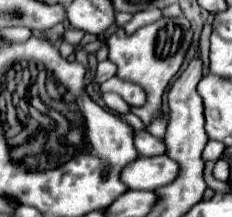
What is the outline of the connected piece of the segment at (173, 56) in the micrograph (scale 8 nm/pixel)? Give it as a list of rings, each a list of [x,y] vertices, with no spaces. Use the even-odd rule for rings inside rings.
[[[162,16],[160,20],[146,24],[138,28],[134,34],[126,34],[122,28],[118,28],[108,40],[110,42],[110,54],[108,60],[112,60],[118,66],[116,76],[126,82],[134,82],[144,88],[146,92],[146,104],[140,108],[132,108],[132,112],[144,122],[144,128],[152,124],[154,118],[162,118],[162,98],[176,78],[176,74],[182,68],[182,62],[186,58],[186,52],[192,42],[192,28],[190,22],[184,16]]]

